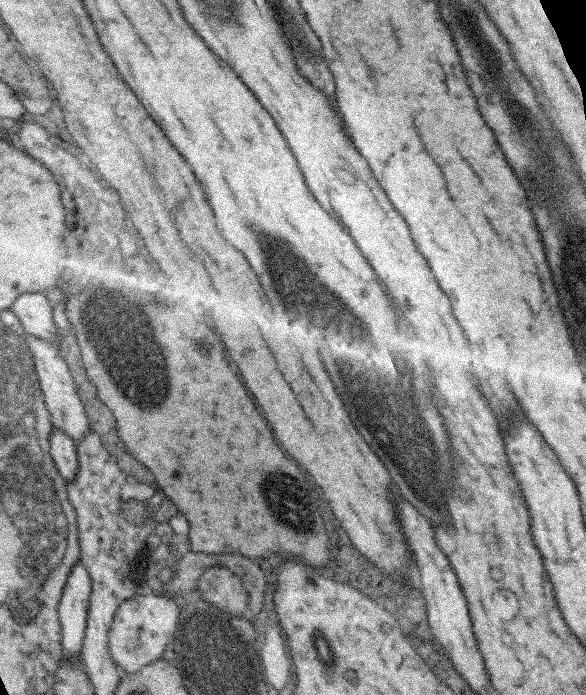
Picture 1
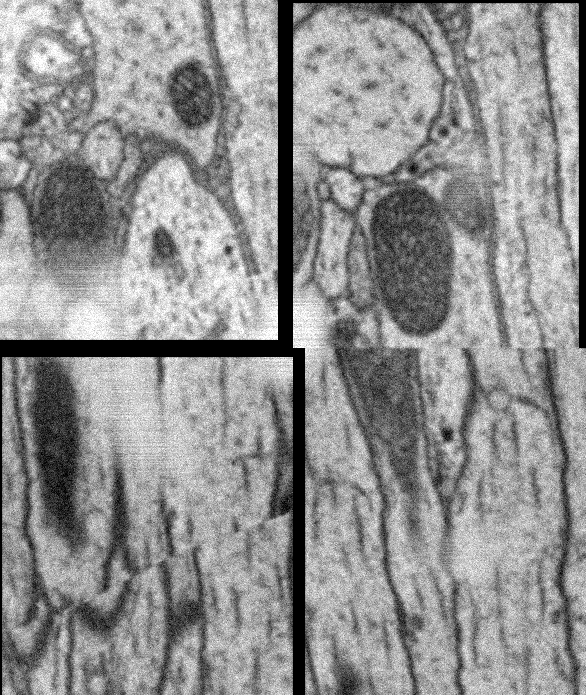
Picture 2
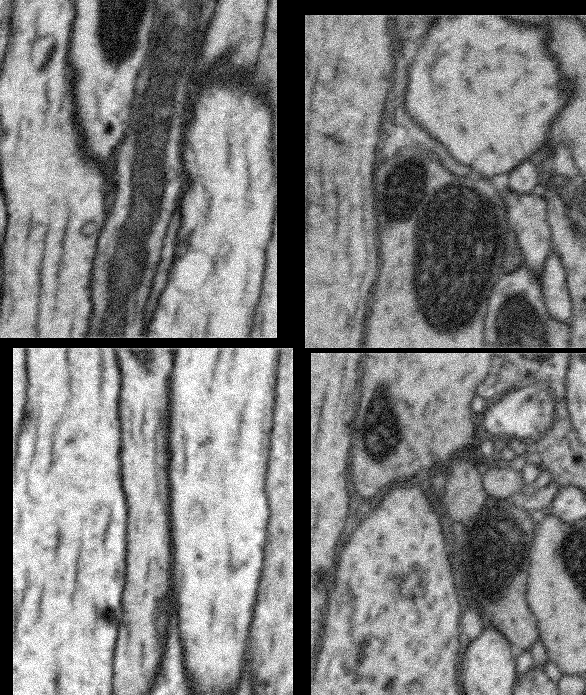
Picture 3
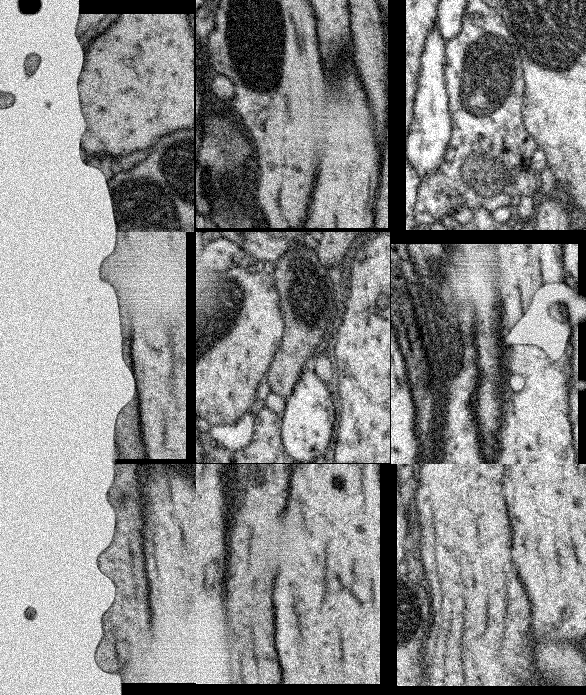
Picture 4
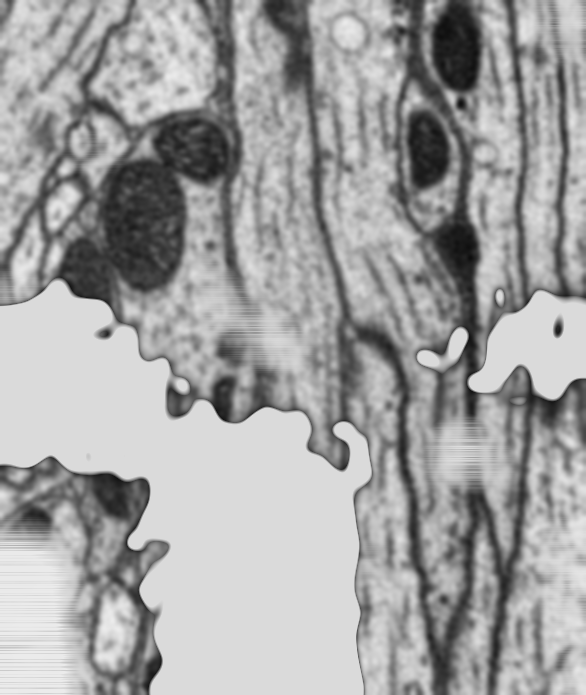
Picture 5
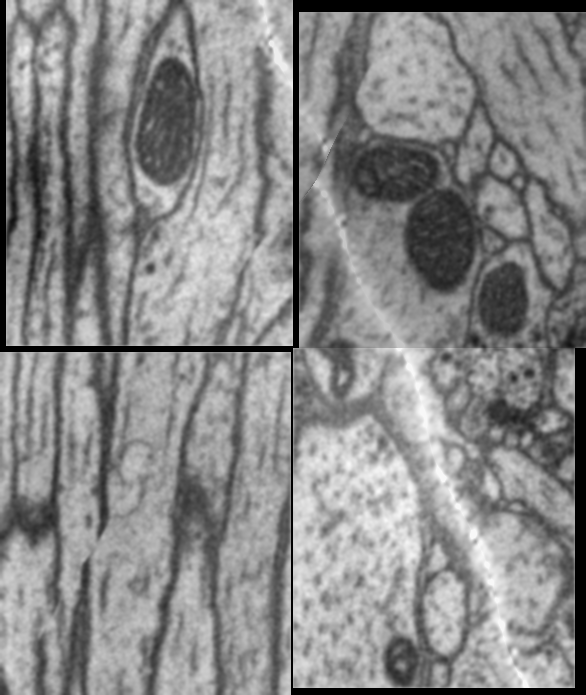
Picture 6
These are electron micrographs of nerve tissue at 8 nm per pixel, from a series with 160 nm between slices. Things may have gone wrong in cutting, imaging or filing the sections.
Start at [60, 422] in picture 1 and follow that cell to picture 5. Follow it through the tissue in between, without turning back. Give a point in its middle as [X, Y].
[110, 142]

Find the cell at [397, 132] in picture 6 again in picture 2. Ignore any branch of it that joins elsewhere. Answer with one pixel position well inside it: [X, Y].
[360, 89]

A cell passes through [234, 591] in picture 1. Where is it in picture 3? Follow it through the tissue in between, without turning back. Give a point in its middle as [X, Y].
[465, 495]

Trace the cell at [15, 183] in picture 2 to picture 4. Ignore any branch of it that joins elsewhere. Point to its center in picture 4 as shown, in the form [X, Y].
[222, 256]

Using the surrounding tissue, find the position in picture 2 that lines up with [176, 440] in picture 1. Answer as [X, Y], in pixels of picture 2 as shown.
[114, 14]

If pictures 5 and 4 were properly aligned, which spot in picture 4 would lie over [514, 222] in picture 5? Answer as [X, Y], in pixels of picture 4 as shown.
[315, 218]

